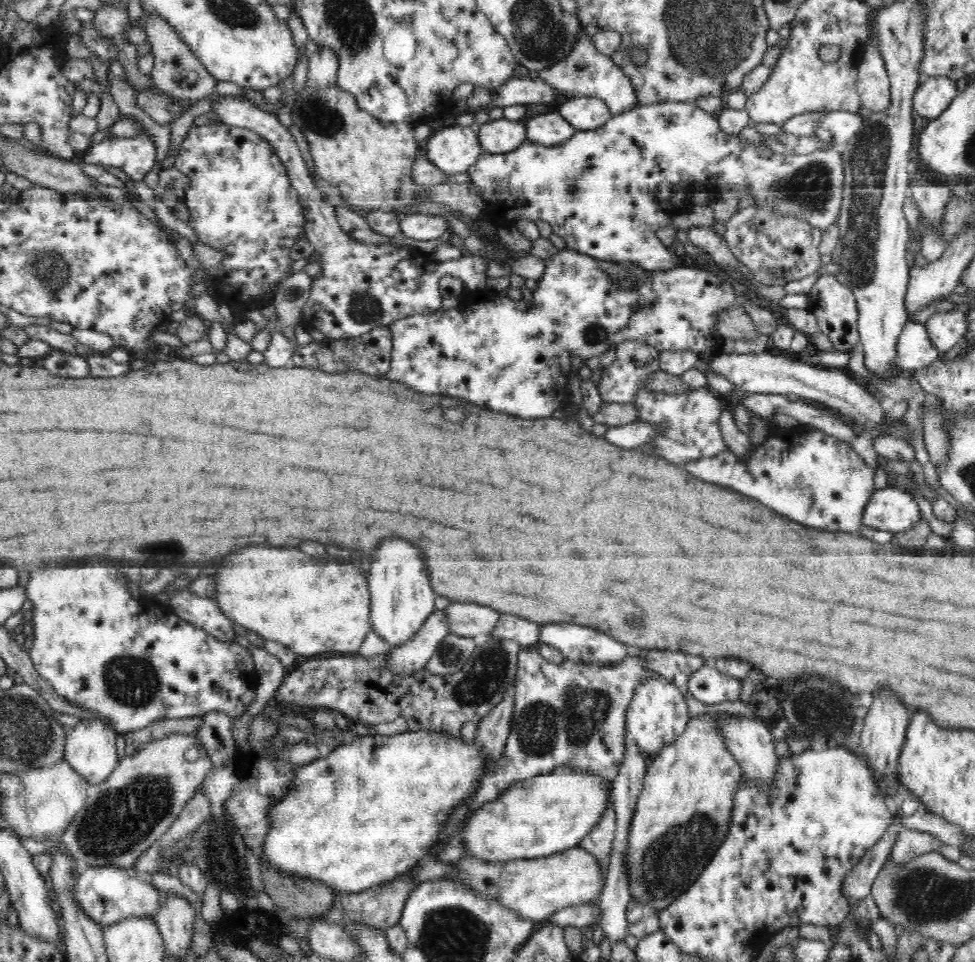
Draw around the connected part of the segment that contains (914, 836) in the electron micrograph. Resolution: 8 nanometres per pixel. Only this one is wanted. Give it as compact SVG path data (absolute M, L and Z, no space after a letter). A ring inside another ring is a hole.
M902 828L891 850L893 864L908 864L910 860L926 854L938 851L943 842L940 842L933 834L922 832L918 829Z

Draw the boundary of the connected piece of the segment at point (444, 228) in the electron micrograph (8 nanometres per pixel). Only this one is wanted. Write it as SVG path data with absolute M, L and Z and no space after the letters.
M435 212L425 214L408 214L400 219L400 231L407 237L416 240L432 240L441 238L448 232L450 224Z

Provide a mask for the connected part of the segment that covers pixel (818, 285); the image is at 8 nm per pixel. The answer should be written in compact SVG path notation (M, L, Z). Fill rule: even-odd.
M822 274L813 284L809 298L810 302L806 309L817 318L819 330L831 338L834 351L848 352L860 347L857 325L858 305L850 287L837 281L833 274Z

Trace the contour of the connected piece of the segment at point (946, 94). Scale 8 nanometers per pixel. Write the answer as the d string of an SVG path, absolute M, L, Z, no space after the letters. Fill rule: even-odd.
M929 77L913 96L913 110L922 118L939 118L958 96L956 81L948 77Z

